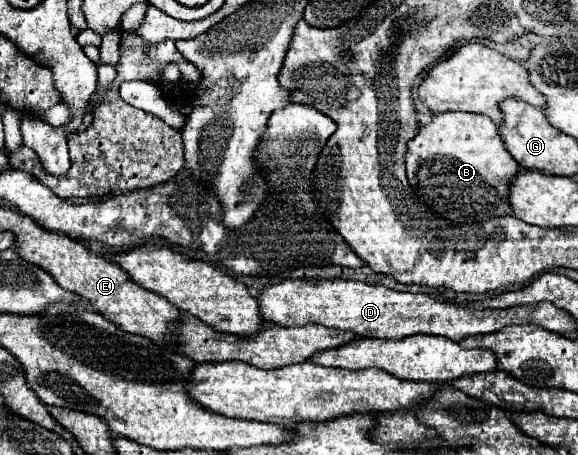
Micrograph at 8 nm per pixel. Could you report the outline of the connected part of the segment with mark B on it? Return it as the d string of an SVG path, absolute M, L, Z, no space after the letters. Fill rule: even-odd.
M433 113L427 125L421 125L417 135L407 143L407 179L417 197L439 215L479 215L479 221L495 215L511 215L507 201L509 181L519 173L519 163L505 149L497 125L483 115L471 113Z

